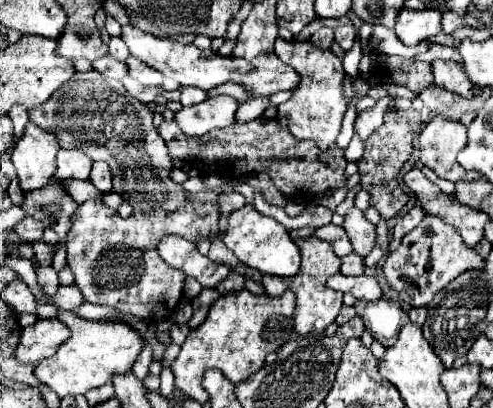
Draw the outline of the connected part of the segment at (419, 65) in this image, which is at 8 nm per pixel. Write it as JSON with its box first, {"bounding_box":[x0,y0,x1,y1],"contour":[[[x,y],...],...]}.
{"bounding_box":[399,61,433,93],"contour":[[[415,61],[413,63],[413,83],[399,83],[409,87],[415,93],[421,93],[427,85],[433,83],[433,73],[431,73],[432,63],[425,61]]]}

